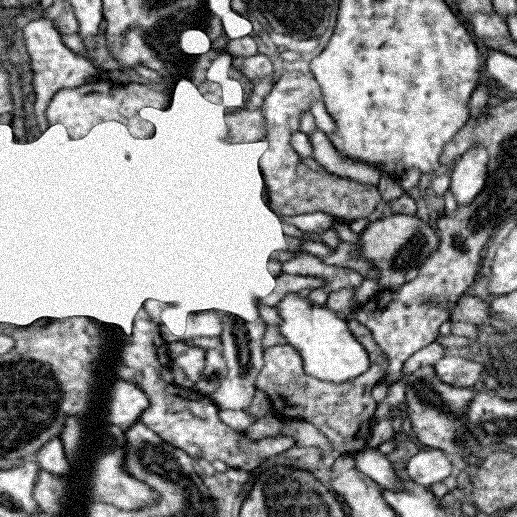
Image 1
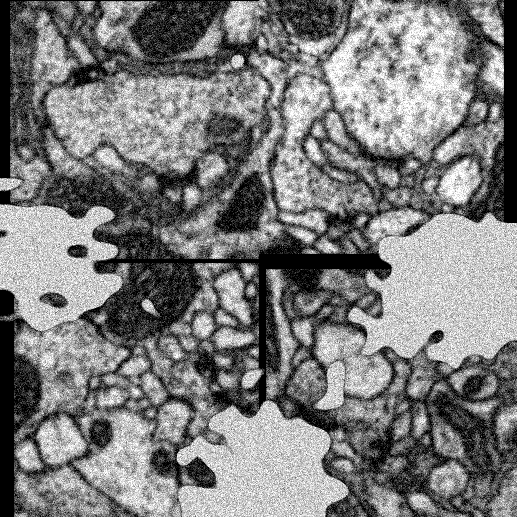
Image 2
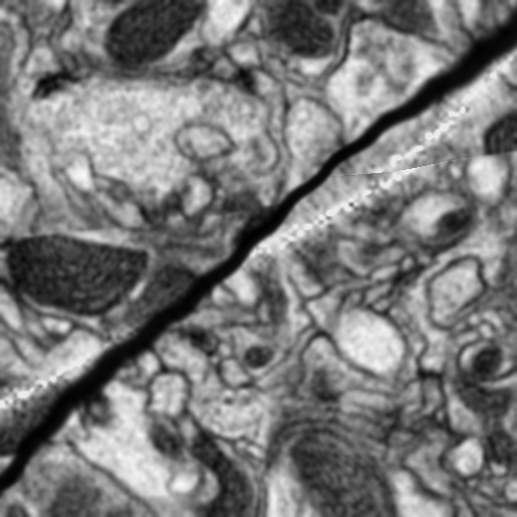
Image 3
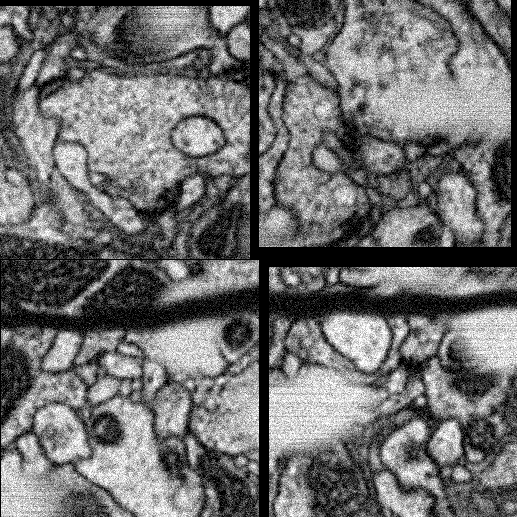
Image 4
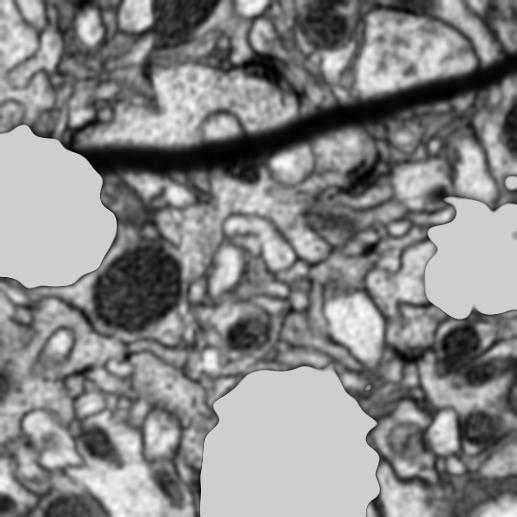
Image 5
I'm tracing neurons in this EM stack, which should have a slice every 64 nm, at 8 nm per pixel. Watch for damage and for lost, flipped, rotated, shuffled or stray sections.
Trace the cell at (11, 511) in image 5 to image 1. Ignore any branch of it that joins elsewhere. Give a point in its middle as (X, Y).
(8, 494)

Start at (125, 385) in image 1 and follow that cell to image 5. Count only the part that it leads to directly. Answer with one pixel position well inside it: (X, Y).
(162, 435)

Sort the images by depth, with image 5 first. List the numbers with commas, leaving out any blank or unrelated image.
5, 4, 3, 2, 1

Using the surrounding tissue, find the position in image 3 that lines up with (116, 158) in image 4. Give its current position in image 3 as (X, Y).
(120, 161)

